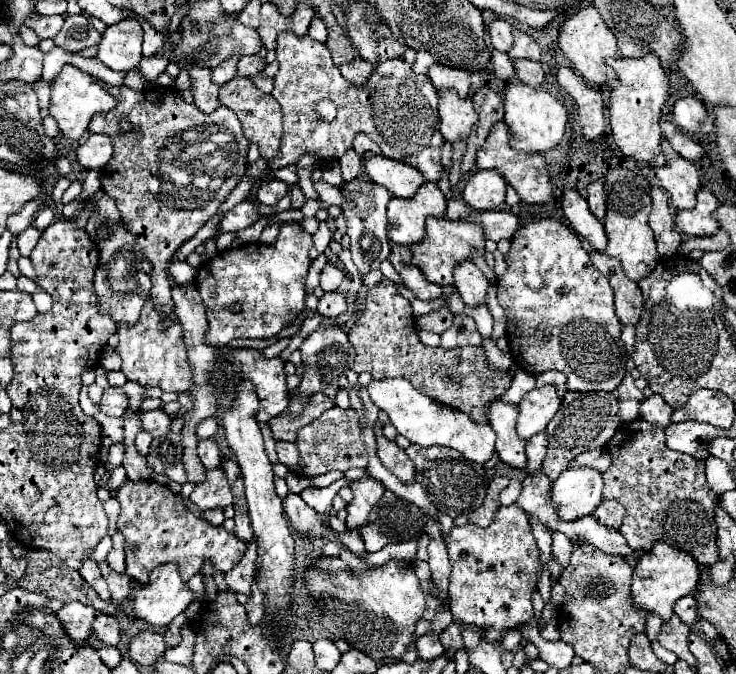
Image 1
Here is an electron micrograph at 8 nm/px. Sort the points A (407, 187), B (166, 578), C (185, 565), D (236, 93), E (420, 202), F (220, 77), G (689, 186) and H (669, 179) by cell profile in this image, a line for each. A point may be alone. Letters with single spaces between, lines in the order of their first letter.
A
B
C
D
E
F
G H

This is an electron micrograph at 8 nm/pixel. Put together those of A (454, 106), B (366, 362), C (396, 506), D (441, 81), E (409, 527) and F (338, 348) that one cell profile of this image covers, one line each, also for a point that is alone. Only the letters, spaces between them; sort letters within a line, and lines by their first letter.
A
B
C E
D
F

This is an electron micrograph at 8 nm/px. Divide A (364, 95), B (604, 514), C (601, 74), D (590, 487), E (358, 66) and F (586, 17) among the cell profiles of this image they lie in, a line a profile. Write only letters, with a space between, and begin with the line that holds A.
A
B
C F
D
E

